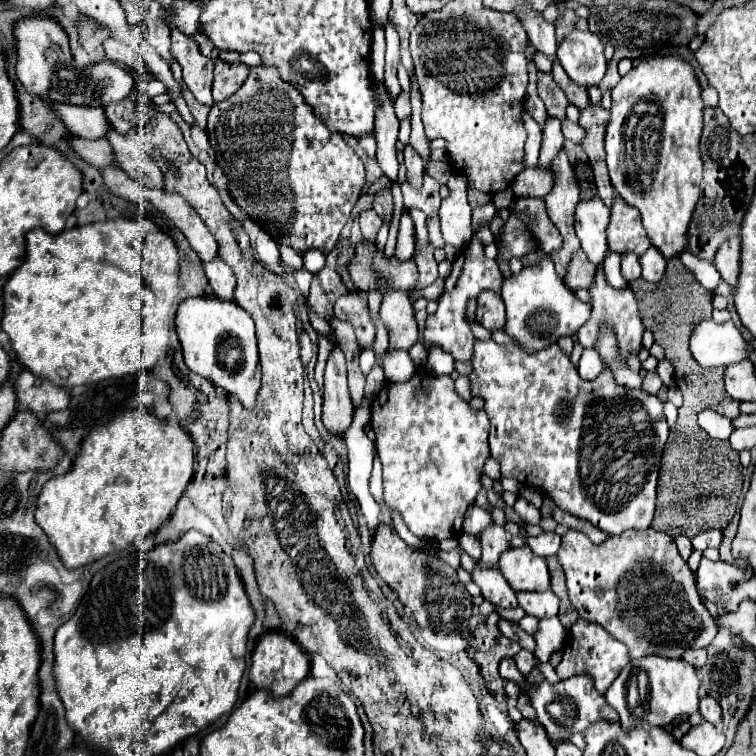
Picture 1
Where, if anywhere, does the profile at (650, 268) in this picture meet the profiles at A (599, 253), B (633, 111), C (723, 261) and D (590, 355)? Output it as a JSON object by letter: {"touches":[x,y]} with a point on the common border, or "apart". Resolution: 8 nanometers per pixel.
{"A":"apart","B":{"touches":[660,252]},"C":"apart","D":"apart"}

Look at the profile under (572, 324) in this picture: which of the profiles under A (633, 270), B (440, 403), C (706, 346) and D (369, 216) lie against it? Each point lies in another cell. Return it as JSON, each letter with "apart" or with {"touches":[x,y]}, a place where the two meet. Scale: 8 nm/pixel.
{"A":"apart","B":"apart","C":"apart","D":"apart"}

